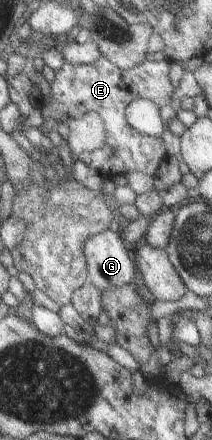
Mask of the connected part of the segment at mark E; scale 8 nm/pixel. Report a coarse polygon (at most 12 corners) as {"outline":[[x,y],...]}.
{"outline":[[65,63],[41,108],[99,113],[105,147],[78,159],[101,175],[158,175],[163,137],[130,125],[139,99],[173,103],[171,65]]}

